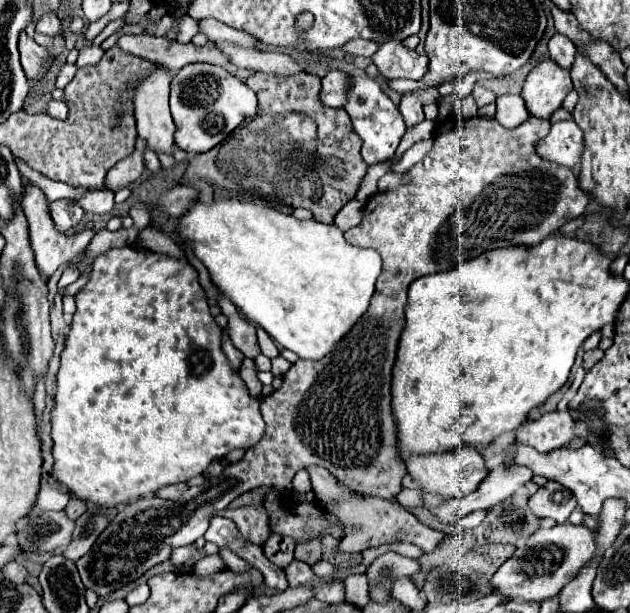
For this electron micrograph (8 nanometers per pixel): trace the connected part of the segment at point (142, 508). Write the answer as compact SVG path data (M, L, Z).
M455 116L440 122L434 133L432 149L422 161L404 173L406 181L394 191L378 191L372 195L362 209L362 223L344 233L350 245L376 249L384 261L384 269L378 277L366 315L362 315L362 319L358 319L358 323L336 343L330 355L320 361L298 359L284 373L282 387L272 395L262 397L260 413L266 423L266 431L258 445L250 447L238 463L228 465L218 477L206 479L204 485L186 489L176 501L148 497L138 499L118 511L96 539L90 555L76 561L84 587L92 589L98 597L104 597L126 583L136 581L150 567L166 561L174 547L192 545L198 537L202 537L214 513L226 509L238 495L260 485L276 487L278 491L292 491L294 473L308 465L326 467L340 481L340 485L346 485L356 495L396 501L396 495L402 489L400 481L406 475L406 465L398 455L396 423L390 409L390 381L398 339L404 327L408 285L418 277L454 269L458 263L466 263L466 259L474 259L498 247L534 247L584 211L588 205L588 195L578 187L574 171L544 161L534 151L534 143L546 137L548 131L550 121L532 117L516 129L504 129L496 119L486 117L459 120Z

